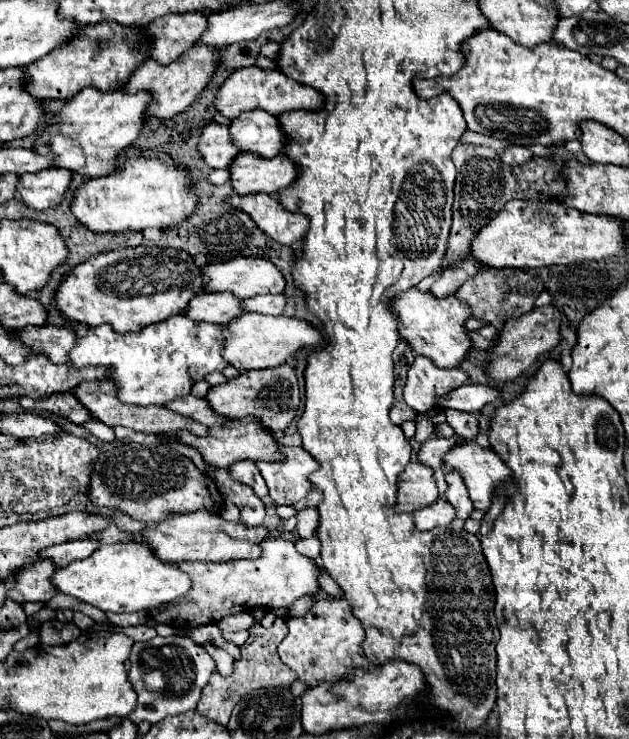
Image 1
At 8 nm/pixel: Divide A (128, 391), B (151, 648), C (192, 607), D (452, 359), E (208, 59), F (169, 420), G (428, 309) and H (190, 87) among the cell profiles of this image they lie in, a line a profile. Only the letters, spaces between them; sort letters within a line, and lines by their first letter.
A
B
C
D G
E H
F

